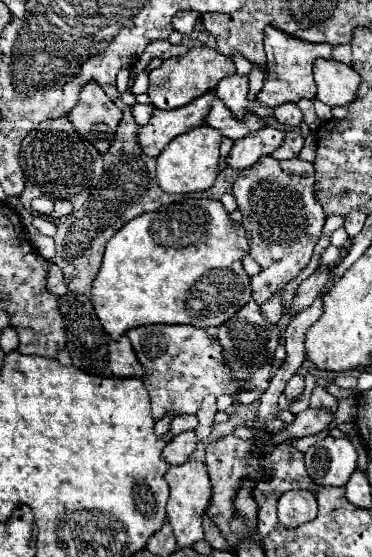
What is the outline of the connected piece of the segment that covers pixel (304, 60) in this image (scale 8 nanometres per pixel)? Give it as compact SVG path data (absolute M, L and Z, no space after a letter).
M268 25L264 29L264 49L266 49L266 81L262 91L256 95L256 99L268 107L278 107L288 101L300 101L302 97L316 97L316 83L312 77L312 63L318 57L330 59L332 45L328 43L310 43L302 41L298 37L292 37L274 25Z

